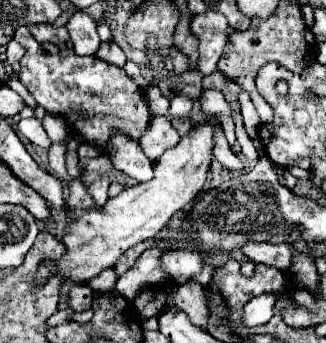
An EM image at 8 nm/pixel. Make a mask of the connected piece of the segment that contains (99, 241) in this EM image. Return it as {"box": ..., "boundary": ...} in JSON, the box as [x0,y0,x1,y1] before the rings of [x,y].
{"box":[35,112,219,285],"boundary":[[[46,112],[42,125],[53,142],[53,147],[49,151],[49,165],[63,183],[69,185],[71,197],[67,201],[67,221],[63,229],[63,245],[65,245],[65,255],[51,261],[45,259],[35,277],[35,285],[47,283],[47,279],[59,275],[63,281],[73,281],[73,283],[85,283],[93,277],[97,277],[103,269],[109,269],[115,265],[121,253],[125,253],[129,247],[157,235],[163,225],[179,211],[183,209],[203,187],[205,175],[209,171],[211,159],[213,159],[213,127],[219,125],[213,115],[205,115],[203,121],[187,135],[181,137],[181,141],[173,147],[167,149],[155,163],[153,171],[155,177],[149,183],[139,183],[135,187],[125,189],[117,197],[109,199],[103,207],[95,205],[93,197],[87,193],[85,185],[75,179],[69,183],[69,175],[65,169],[65,151],[67,147],[63,144],[69,130],[66,122],[57,117],[58,115]]]}

